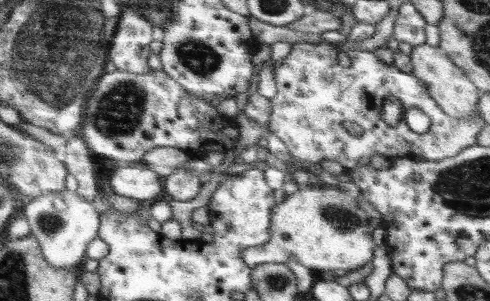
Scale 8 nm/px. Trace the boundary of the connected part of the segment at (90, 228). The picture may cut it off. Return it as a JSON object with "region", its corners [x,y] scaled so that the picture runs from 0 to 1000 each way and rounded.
{"region":[[[135,628],[122,638],[98,638],[57,664],[57,684],[49,691],[49,718],[61,748],[63,777],[78,794],[98,877],[155,907],[167,900],[180,807],[198,787],[202,714],[186,671],[167,648]]]}

